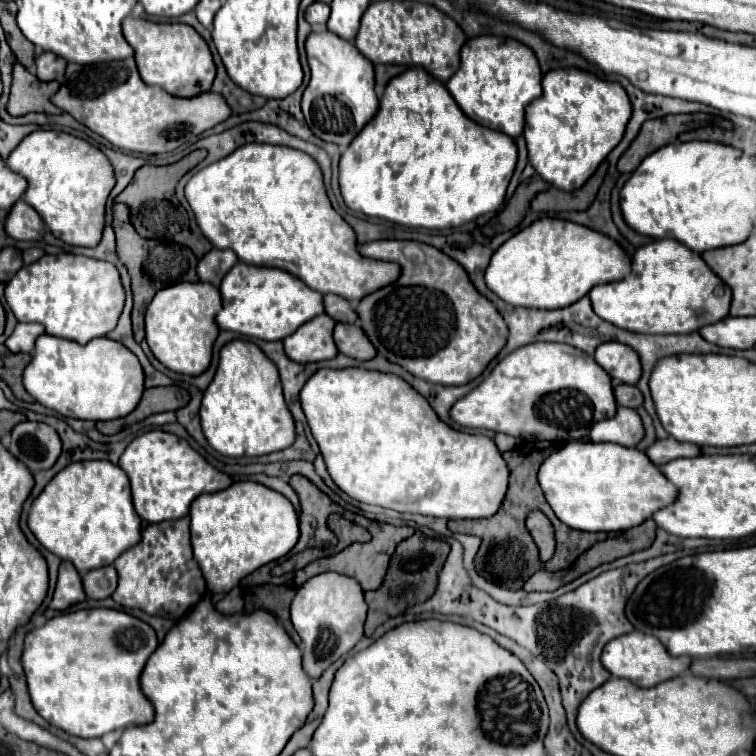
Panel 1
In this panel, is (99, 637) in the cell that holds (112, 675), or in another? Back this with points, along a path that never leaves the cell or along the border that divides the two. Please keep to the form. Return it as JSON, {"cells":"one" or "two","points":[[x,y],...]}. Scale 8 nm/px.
{"cells":"one","points":[[111,656]]}

